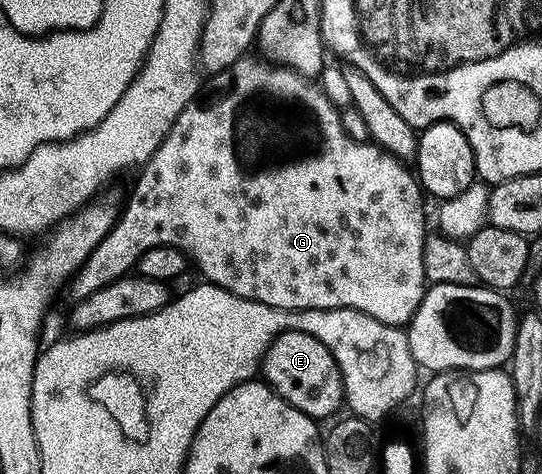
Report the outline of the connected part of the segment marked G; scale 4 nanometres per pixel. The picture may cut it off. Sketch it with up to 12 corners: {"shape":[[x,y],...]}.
{"shape":[[253,55],[178,115],[79,302],[147,251],[408,326],[423,190]]}

